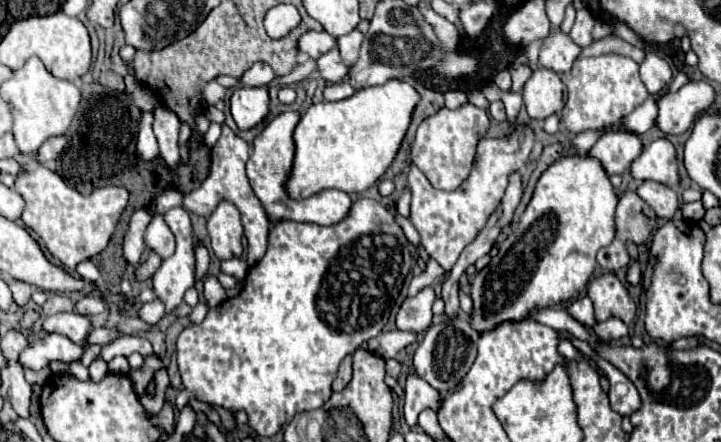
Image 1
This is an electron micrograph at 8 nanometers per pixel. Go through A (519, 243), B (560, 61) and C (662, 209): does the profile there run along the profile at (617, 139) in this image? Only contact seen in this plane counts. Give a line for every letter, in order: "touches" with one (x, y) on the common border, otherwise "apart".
A: touches (600, 163)
B: apart
C: apart

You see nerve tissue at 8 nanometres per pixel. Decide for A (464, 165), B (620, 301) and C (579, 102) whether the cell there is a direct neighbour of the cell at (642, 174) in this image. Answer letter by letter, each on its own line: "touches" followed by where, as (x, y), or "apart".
A: apart
B: apart
C: apart

